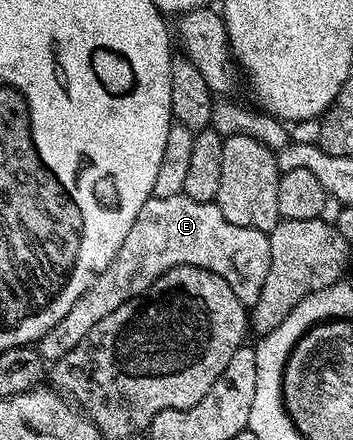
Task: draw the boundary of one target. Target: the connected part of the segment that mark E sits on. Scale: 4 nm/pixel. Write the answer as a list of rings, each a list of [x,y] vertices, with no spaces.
[[[183,194],[174,198],[158,198],[153,196],[138,210],[138,218],[134,218],[134,226],[130,226],[130,234],[122,241],[122,246],[118,246],[118,254],[106,266],[106,270],[97,272],[94,282],[70,306],[66,318],[58,322],[54,328],[51,328],[38,341],[38,353],[44,362],[55,362],[74,348],[86,334],[106,314],[114,314],[118,306],[122,306],[130,298],[142,296],[147,293],[151,284],[153,284],[163,272],[169,272],[172,268],[178,266],[194,266],[207,272],[218,274],[238,294],[238,298],[245,306],[251,306],[258,302],[258,294],[262,294],[262,285],[266,283],[266,274],[270,271],[270,242],[268,233],[250,230],[246,226],[234,226],[234,222],[226,222],[222,218],[222,210],[218,210],[215,202],[207,204],[206,202],[194,202],[194,198]]]

